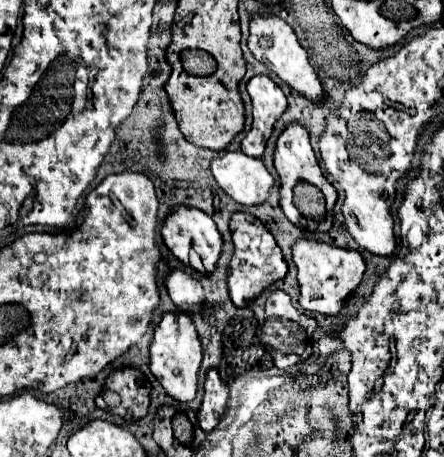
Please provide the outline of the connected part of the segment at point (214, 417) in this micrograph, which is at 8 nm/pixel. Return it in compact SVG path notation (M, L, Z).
M209 370L205 380L205 398L197 412L199 426L209 434L217 428L229 406L229 388L221 382L217 370Z

